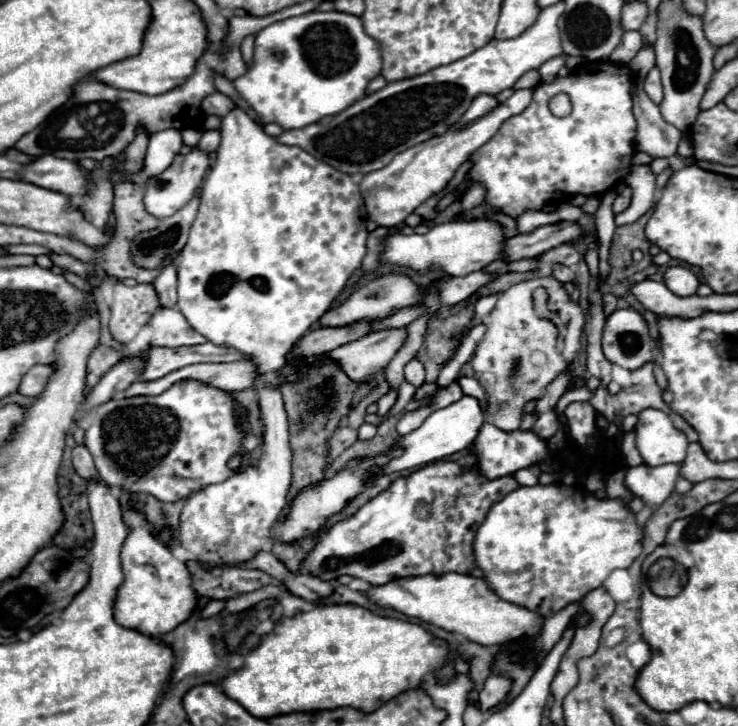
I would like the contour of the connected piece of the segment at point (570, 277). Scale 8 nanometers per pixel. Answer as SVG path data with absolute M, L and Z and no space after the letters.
M554 266L554 268L552 268L552 276L554 276L558 282L562 282L562 284L566 284L566 282L576 284L576 274L574 274L574 270L568 268L568 266Z

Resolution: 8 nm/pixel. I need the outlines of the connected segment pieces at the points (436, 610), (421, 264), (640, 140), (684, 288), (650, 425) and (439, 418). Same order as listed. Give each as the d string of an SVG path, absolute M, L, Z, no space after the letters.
M432 574L396 578L386 586L370 586L366 594L372 602L380 606L396 608L406 616L420 618L448 632L458 632L482 646L500 646L504 642L514 642L522 636L538 636L544 622L542 614L502 600L484 578L474 578L466 574L444 574L440 578Z
M470 220L470 222L446 222L430 228L428 234L394 234L386 238L386 252L380 262L394 266L410 266L420 272L428 272L430 266L440 266L442 272L450 276L468 276L470 272L482 270L484 266L502 260L506 248L504 226L496 220Z
M642 78L634 84L634 114L638 120L638 134L636 134L636 150L646 152L652 158L660 156L674 156L678 144L682 140L682 132L664 122L658 104L654 104L642 90Z
M672 266L664 272L664 284L676 294L676 296L694 296L698 290L698 278L692 270L686 266Z
M642 410L636 424L636 448L646 466L684 462L688 438L678 430L672 418L660 410Z
M462 396L458 402L432 412L424 420L424 424L420 428L416 428L414 432L406 434L402 438L402 442L396 444L396 446L404 448L404 454L400 458L394 458L384 468L374 470L374 472L376 474L388 474L388 472L398 472L398 470L414 470L414 468L426 466L430 462L442 460L442 458L450 456L454 452L460 452L460 450L464 450L464 448L474 444L476 434L480 432L484 422L486 422L486 416L484 416L484 410L480 408L480 402L476 398L472 398L472 396Z

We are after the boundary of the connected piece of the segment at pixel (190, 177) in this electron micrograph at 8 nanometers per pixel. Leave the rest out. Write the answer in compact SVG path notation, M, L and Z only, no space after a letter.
M194 146L188 154L178 154L176 160L172 162L172 166L162 172L156 178L150 178L146 182L146 196L144 196L144 206L146 210L156 216L156 218L168 218L172 214L176 214L180 208L184 208L192 198L196 198L200 194L200 186L202 180L206 176L210 168L210 152Z

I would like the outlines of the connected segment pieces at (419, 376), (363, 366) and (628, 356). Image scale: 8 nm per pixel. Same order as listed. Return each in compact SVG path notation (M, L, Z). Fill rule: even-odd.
M410 360L408 364L406 364L406 368L404 368L404 376L406 376L406 380L412 384L412 386L420 386L422 382L424 382L424 374L426 374L426 370L424 370L424 364L420 362L420 360Z
M406 328L378 330L326 352L326 358L334 360L352 382L362 384L378 376L390 364L390 360L404 346L406 338Z
M628 308L628 310L616 310L608 318L608 322L604 326L604 336L602 336L602 352L606 354L606 358L610 362L614 362L626 370L636 370L648 362L656 362L662 354L662 348L660 348L660 340L650 336L650 328L648 328L644 314L634 308Z

